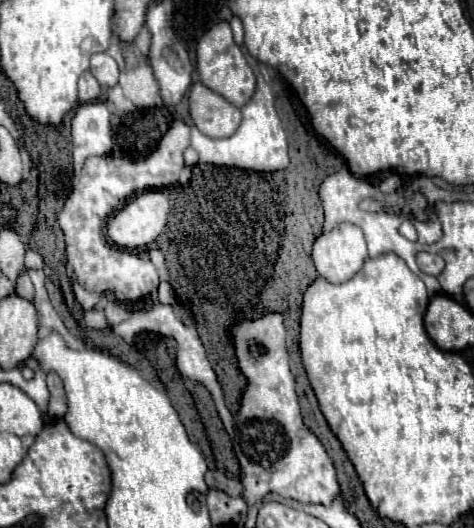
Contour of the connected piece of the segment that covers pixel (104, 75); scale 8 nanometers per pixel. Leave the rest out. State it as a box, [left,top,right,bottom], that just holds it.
[89,52,119,88]

